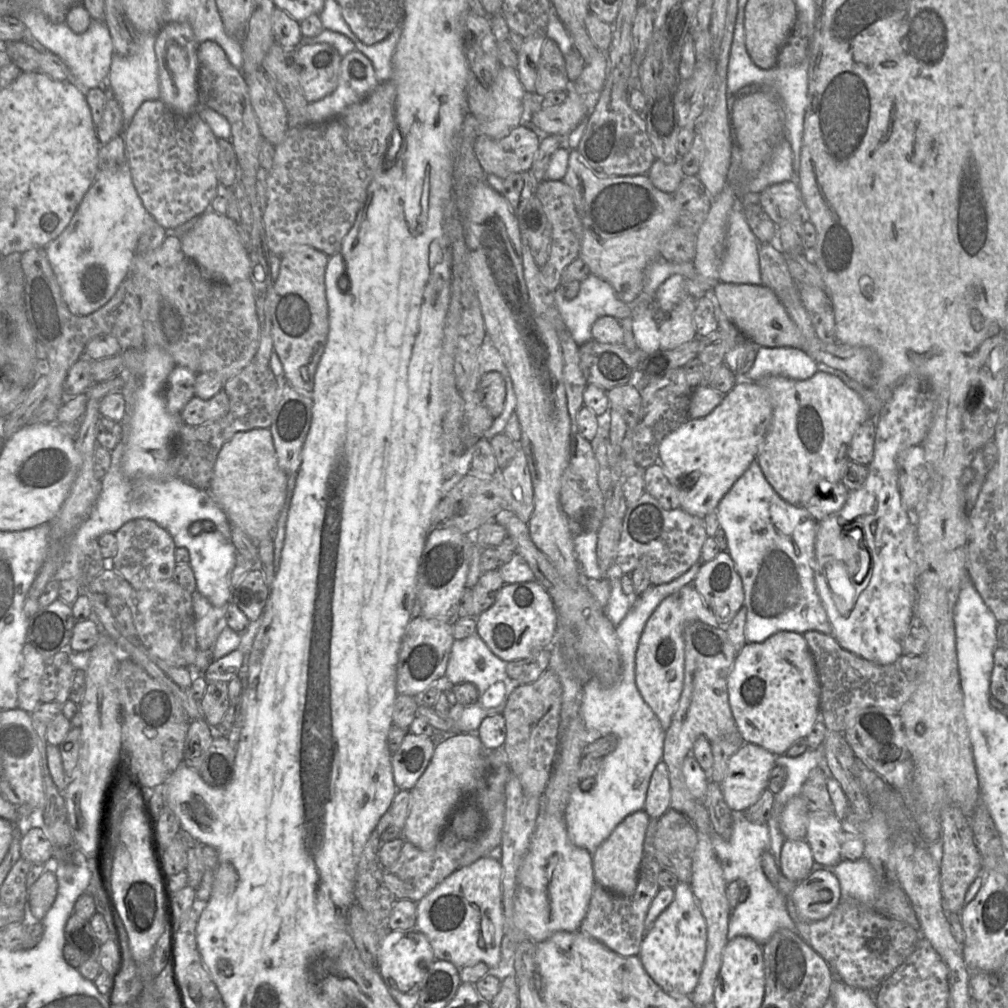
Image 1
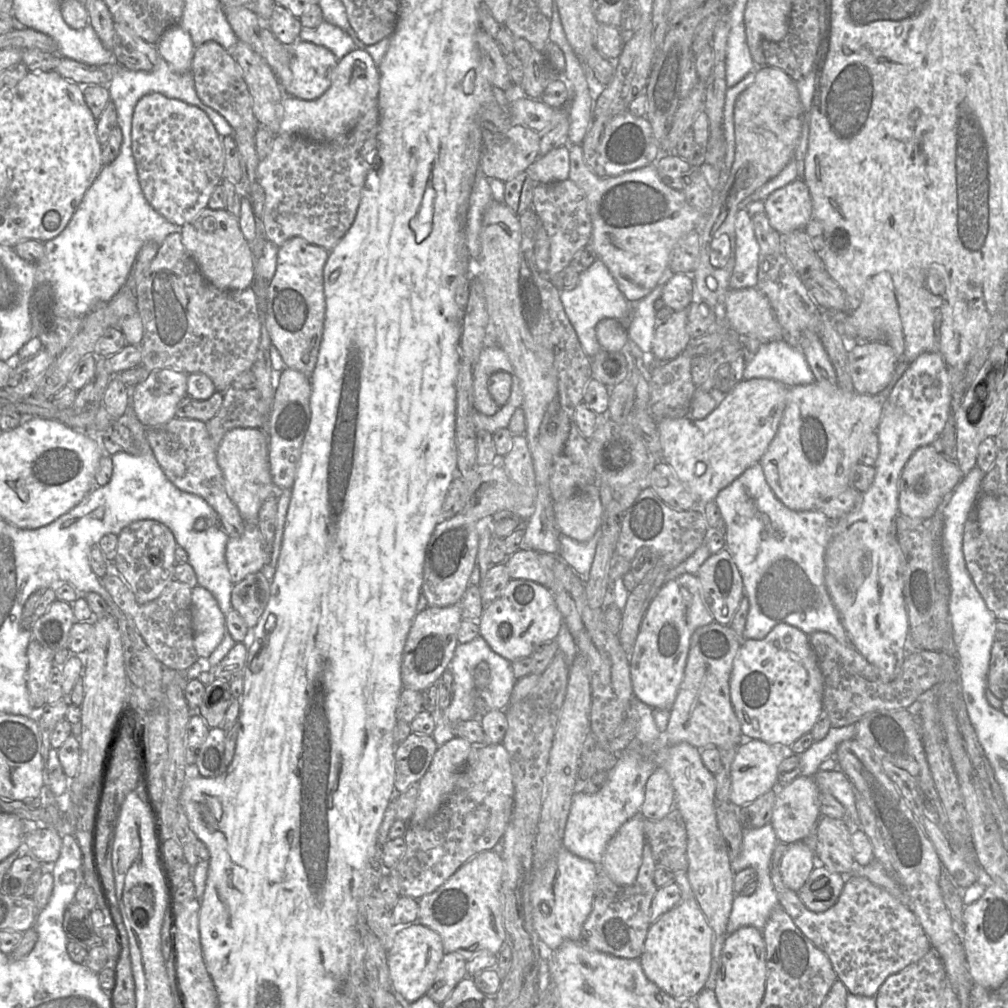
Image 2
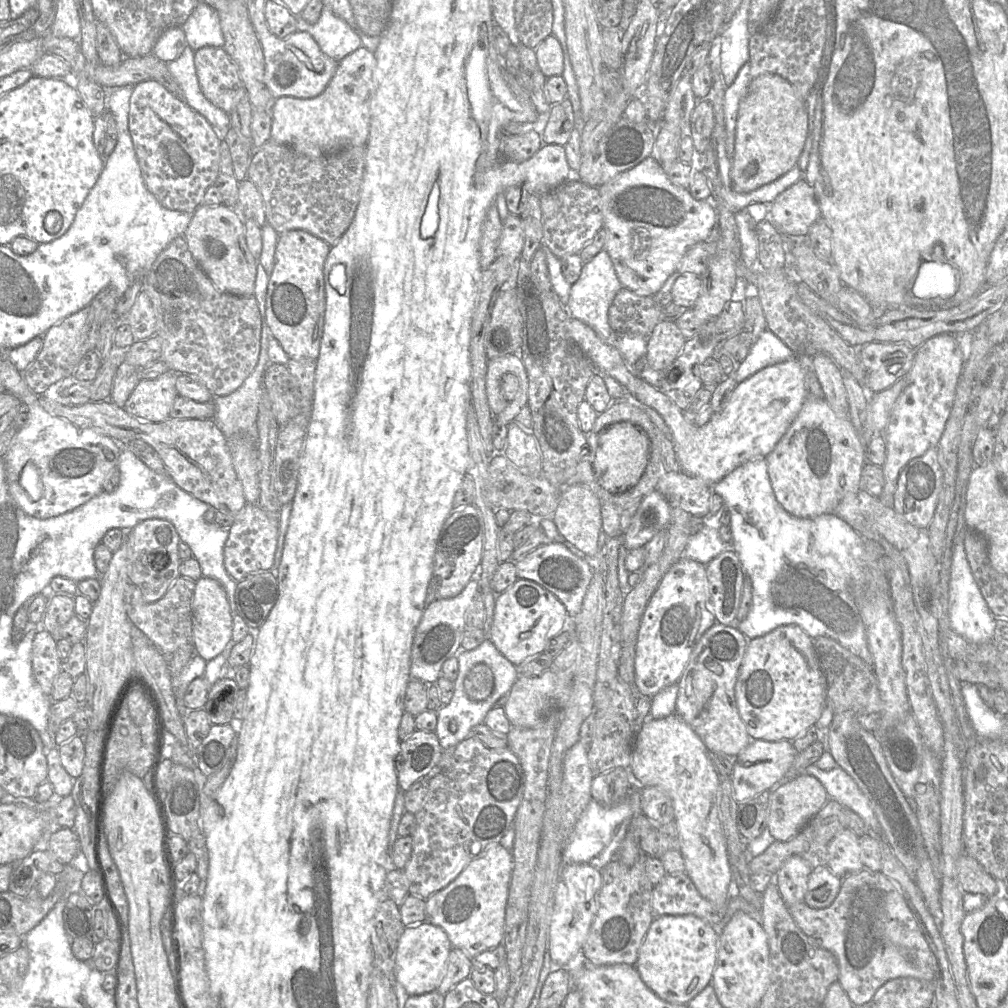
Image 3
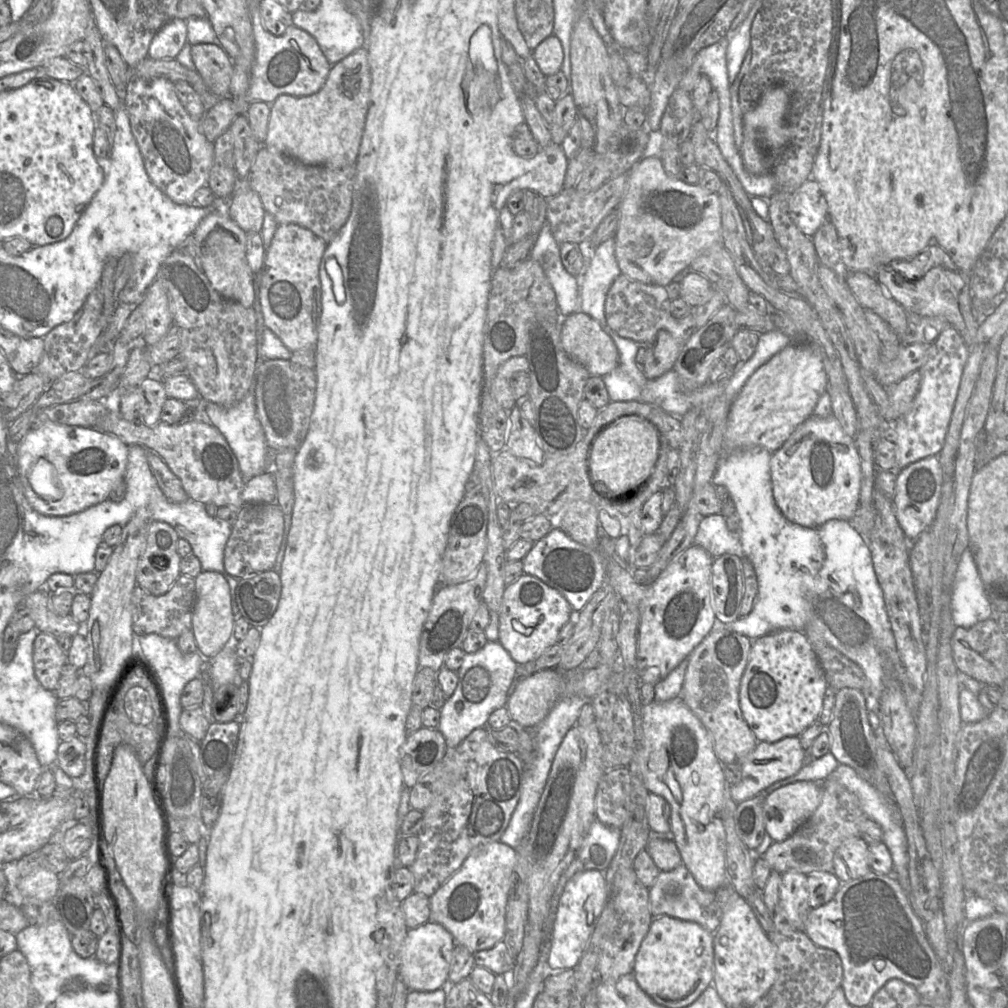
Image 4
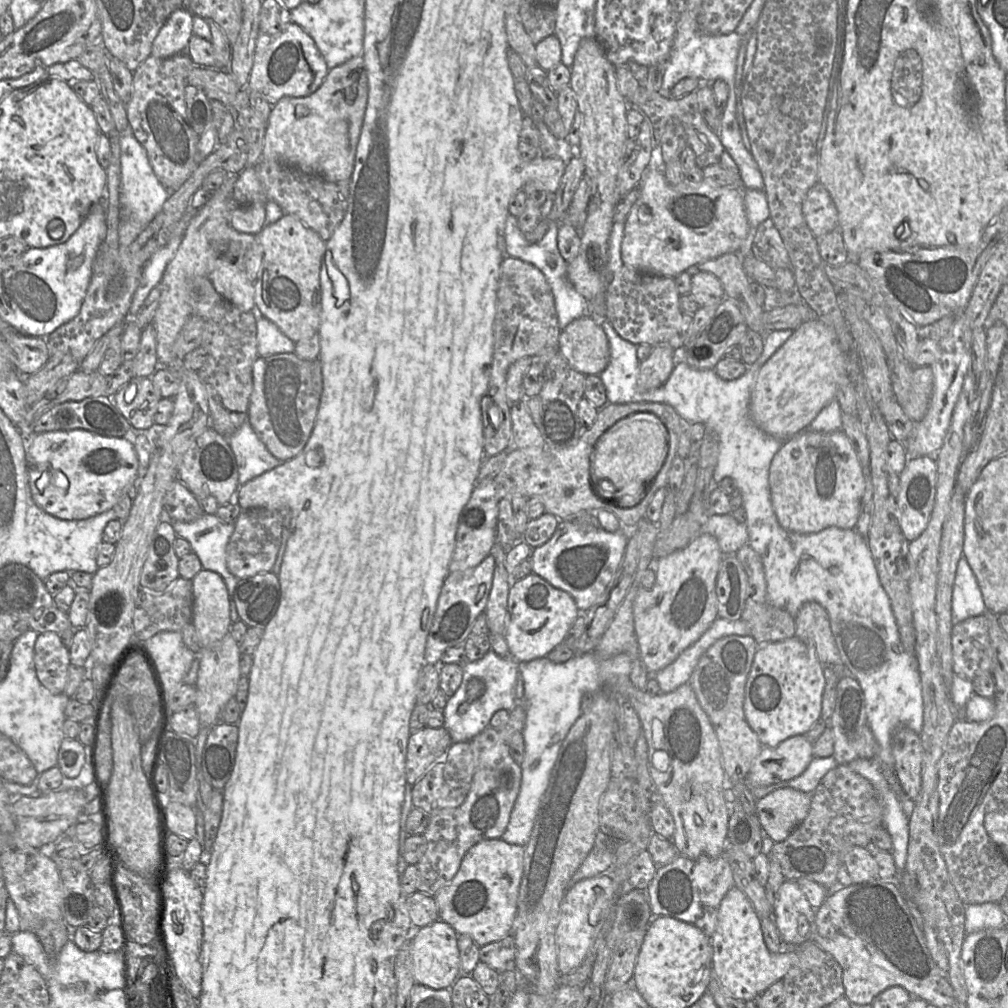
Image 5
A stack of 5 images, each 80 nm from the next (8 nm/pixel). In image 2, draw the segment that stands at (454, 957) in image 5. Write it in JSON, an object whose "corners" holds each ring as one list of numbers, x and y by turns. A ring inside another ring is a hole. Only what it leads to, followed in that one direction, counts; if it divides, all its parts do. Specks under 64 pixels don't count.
{"corners":[[420,923,405,929,398,929,394,936,393,945,387,951,387,963,393,992,402,995,408,1003,426,995,444,954,440,935,429,927]]}

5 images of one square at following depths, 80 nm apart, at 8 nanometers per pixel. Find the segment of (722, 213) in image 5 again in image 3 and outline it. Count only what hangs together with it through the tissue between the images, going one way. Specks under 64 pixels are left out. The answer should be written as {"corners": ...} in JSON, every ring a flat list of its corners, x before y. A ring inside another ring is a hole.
{"corners":[[653,154,632,169,618,175,613,180,598,187,602,200,603,228,606,231,604,249,610,256,616,275,621,285,639,296,654,296,663,286,668,277,677,270,677,266,687,250,694,244,705,241,711,237,717,227,718,211,715,204,710,200,697,200,693,198,688,189,674,185,664,171,657,154]]}

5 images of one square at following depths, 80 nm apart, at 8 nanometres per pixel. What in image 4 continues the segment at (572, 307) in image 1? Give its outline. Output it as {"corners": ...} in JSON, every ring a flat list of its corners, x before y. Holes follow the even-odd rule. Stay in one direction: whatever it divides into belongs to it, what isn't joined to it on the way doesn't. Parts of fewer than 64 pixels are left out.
{"corners":[[611,237,597,246,594,256,579,278,580,311,596,320,603,328,606,324,605,300,614,280,621,274,615,257,615,239]]}

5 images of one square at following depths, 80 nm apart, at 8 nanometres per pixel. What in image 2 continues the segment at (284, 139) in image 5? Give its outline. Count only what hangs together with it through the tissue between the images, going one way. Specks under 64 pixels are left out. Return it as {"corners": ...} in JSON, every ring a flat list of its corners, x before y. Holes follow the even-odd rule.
{"corners":[[356,48,338,61,329,89,315,100,284,96,279,133,298,134,313,141,331,142,348,134,373,107,378,106,380,72,368,52]]}

